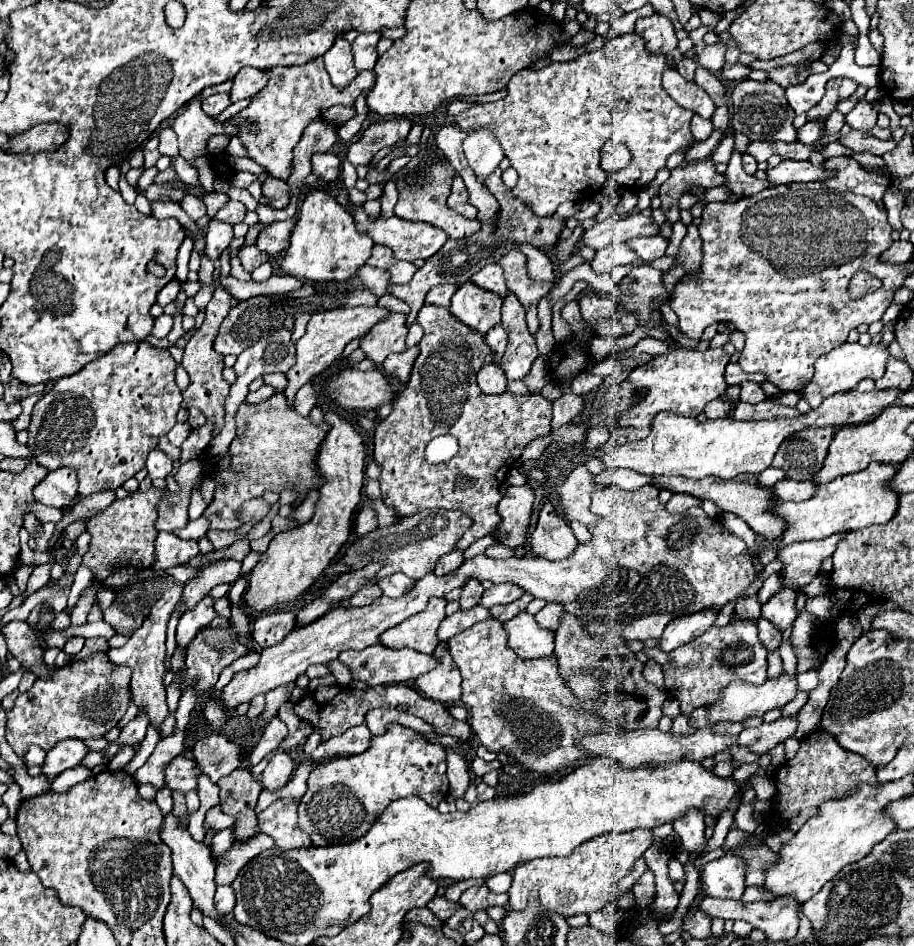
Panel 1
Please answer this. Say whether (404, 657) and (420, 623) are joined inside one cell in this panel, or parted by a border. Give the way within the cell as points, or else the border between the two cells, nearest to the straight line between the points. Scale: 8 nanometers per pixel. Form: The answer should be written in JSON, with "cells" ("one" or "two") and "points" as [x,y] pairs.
{"cells":"two","points":[[378,643],[384,644],[385,646],[394,649],[412,648],[413,650],[417,650],[417,652],[425,654],[432,654],[434,652],[437,652]]}

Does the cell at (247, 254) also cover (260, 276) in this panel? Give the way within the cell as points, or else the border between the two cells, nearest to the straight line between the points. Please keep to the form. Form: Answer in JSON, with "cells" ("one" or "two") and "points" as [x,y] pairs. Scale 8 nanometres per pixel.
{"cells":"two","points":[[251,273],[265,262],[271,261]]}

